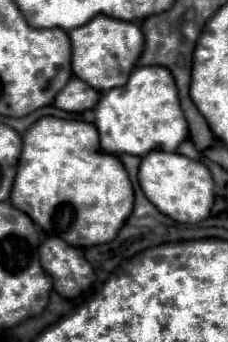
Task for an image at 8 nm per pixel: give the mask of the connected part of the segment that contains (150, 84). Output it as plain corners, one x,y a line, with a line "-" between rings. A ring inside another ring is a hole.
162,66
134,68
126,86
102,94
94,108
94,126
100,134
100,152
144,156
150,150
174,152
188,136
188,126
178,102
178,90
170,70

